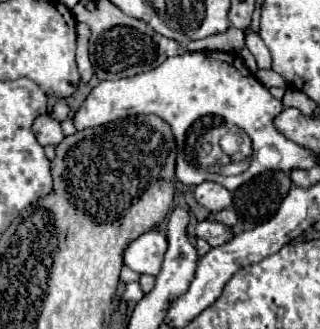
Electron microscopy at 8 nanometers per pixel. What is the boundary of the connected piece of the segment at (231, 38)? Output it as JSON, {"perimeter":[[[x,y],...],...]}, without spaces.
{"perimeter":[[[228,29],[226,33],[222,35],[212,35],[212,37],[206,37],[206,39],[200,39],[200,41],[192,41],[186,45],[186,49],[190,51],[234,51],[234,53],[240,53],[246,45],[246,33],[240,31],[240,29]]]}

